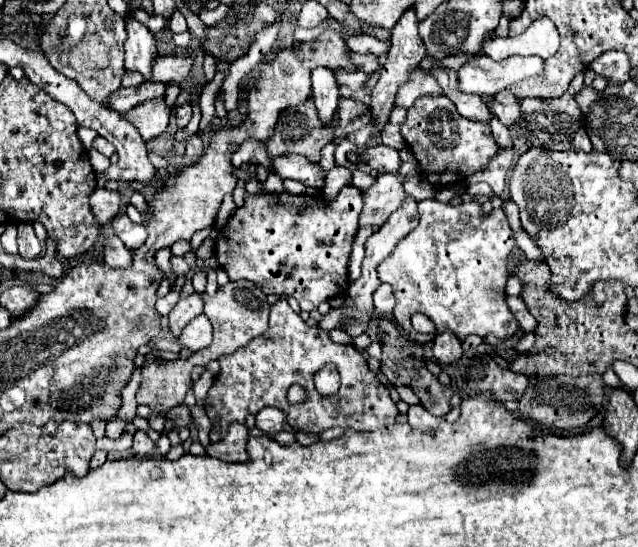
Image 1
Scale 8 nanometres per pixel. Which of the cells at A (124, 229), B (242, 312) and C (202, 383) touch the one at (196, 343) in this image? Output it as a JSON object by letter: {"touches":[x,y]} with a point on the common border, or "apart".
{"A":"apart","B":{"touches":[212,332]},"C":"apart"}

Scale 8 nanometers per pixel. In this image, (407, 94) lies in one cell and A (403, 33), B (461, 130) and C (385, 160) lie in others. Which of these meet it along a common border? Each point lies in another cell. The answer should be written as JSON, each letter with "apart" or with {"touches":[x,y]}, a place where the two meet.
{"A":{"touches":[403,84]},"B":{"touches":[423,96]},"C":"apart"}

